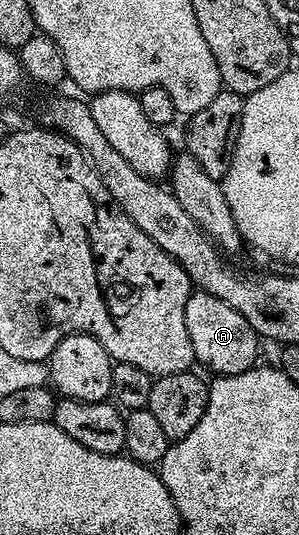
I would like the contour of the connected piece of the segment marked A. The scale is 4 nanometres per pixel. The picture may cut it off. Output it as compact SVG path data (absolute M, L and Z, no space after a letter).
M192 292L189 303L185 303L185 328L189 331L189 343L193 343L196 362L212 369L212 374L220 377L241 375L241 371L256 368L260 360L259 334L253 327L249 327L249 319L245 319L241 311L233 311L229 303L221 303L217 295Z

